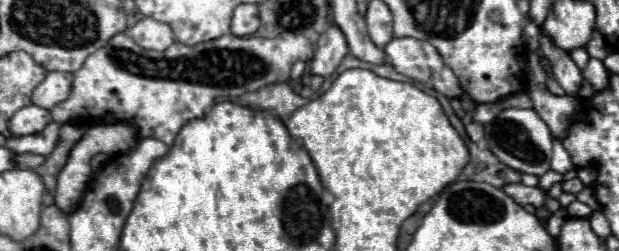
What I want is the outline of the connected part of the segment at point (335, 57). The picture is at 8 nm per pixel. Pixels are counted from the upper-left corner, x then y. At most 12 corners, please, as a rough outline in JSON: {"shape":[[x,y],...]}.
{"shape":[[337,25],[319,37],[311,73],[333,75],[347,53]]}

